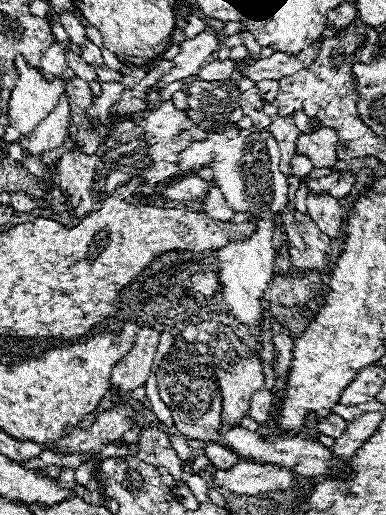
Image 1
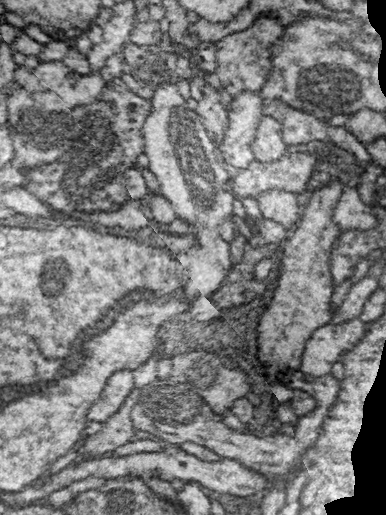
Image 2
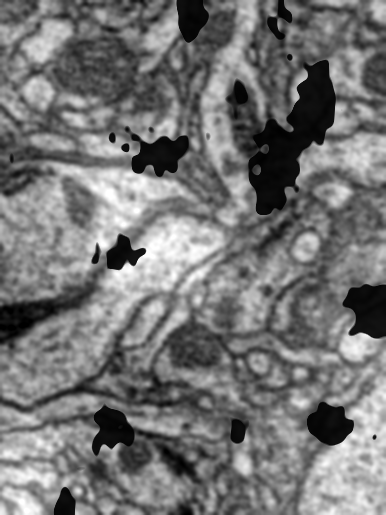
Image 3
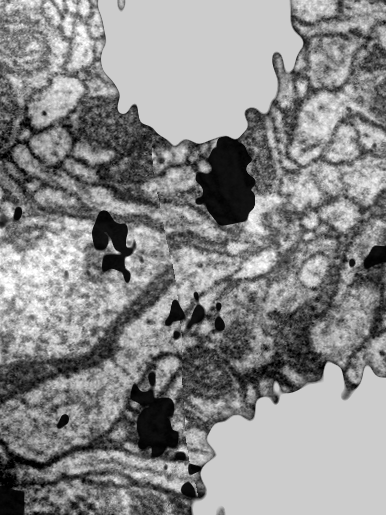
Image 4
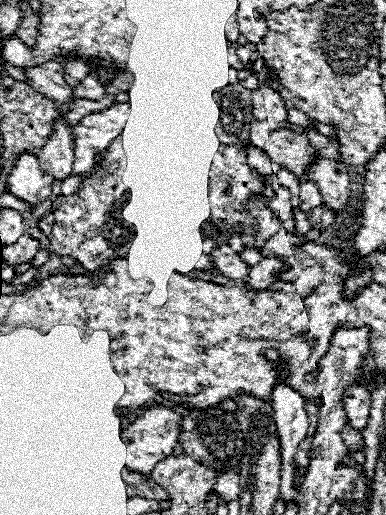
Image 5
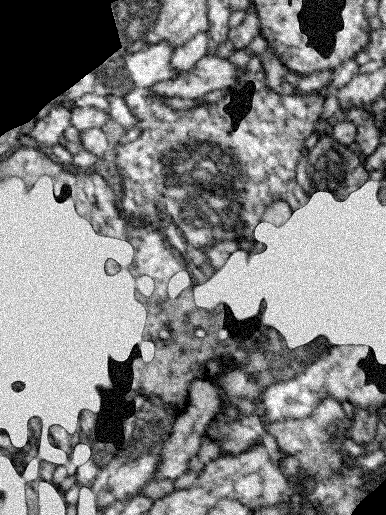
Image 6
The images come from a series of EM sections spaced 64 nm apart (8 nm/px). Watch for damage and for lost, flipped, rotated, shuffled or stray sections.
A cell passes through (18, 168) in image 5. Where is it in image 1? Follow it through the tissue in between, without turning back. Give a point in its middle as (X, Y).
(33, 96)

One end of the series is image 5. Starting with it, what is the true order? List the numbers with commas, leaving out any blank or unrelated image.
5, 6, 1, 2, 4, 3

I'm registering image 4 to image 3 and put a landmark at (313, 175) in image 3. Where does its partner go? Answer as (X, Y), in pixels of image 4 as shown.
(322, 200)

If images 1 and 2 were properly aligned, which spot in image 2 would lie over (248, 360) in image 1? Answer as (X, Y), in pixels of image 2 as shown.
(230, 376)

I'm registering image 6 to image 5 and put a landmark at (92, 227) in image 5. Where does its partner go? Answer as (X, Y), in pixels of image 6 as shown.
(154, 180)

